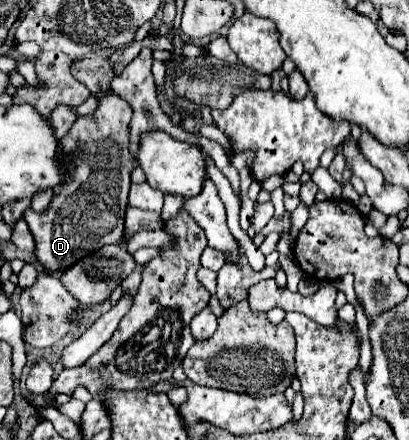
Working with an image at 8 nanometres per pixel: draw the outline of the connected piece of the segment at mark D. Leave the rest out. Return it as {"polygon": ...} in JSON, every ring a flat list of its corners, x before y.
{"polygon":[[108,93,92,115,76,119,72,129,58,141,58,159,68,167,68,177,54,189,48,209,40,215,30,207,24,221,36,243,36,259,50,273,62,273,82,257,104,245,124,245,124,211,128,207,130,173,138,161,130,155,128,125,132,107,116,93]]}

